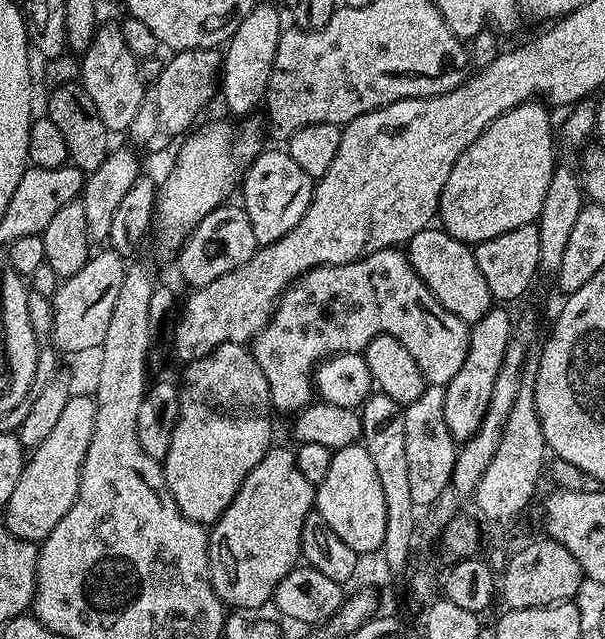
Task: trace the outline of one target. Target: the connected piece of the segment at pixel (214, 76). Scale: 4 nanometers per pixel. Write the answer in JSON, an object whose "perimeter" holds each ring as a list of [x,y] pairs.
{"perimeter":[[[200,47],[194,51],[179,51],[165,64],[163,73],[154,83],[145,88],[145,96],[139,105],[139,113],[135,113],[135,121],[131,121],[127,138],[138,152],[165,151],[169,142],[178,135],[186,134],[189,122],[196,117],[209,102],[219,87],[222,52],[217,49]]]}

